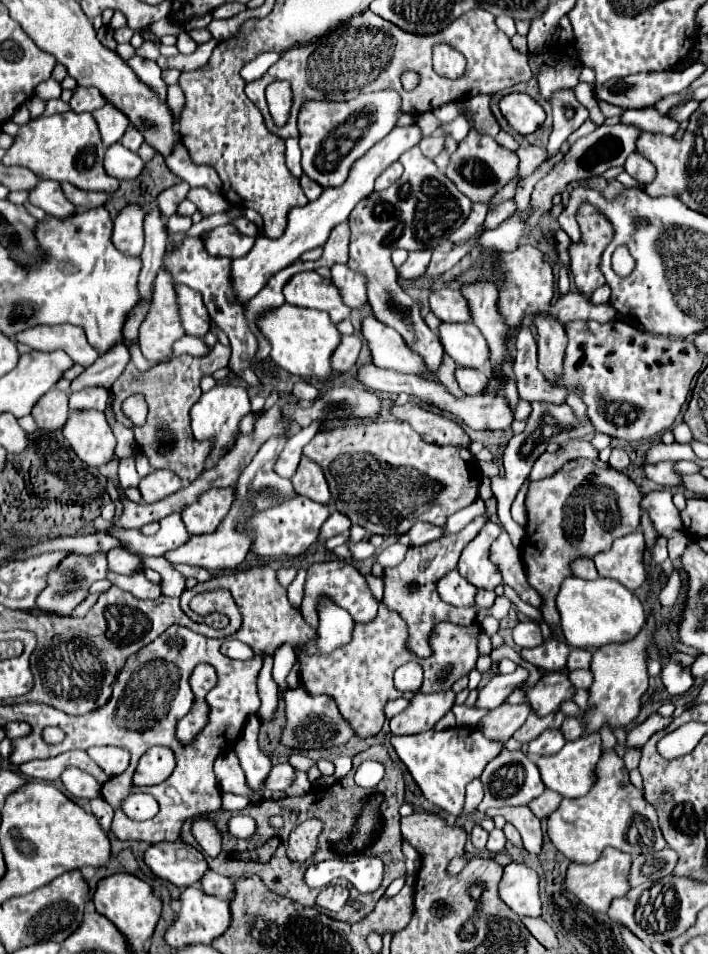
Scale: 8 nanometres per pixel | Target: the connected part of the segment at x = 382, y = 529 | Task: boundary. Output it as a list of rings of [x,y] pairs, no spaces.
[[[373,421],[371,425],[345,425],[317,433],[309,445],[303,447],[303,455],[317,461],[329,483],[335,507],[345,513],[353,523],[361,525],[369,533],[383,537],[405,533],[415,521],[433,523],[445,527],[449,515],[471,505],[477,499],[481,469],[473,453],[465,447],[427,443],[405,421]]]

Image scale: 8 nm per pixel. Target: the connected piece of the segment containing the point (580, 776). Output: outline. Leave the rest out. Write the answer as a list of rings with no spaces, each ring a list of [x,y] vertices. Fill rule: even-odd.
[[[595,733],[595,737],[579,737],[575,741],[567,741],[565,747],[555,755],[539,757],[537,767],[541,771],[541,779],[547,789],[557,791],[563,797],[575,799],[575,797],[585,795],[591,789],[593,779],[595,779],[593,769],[595,769],[599,757],[601,757],[601,739],[600,734]]]

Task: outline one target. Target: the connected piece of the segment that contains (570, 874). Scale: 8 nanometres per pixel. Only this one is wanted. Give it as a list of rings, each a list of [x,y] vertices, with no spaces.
[[[607,847],[595,863],[569,863],[567,875],[565,875],[565,887],[581,903],[585,903],[589,909],[605,913],[611,899],[621,897],[631,889],[629,883],[627,883],[627,873],[629,873],[629,867],[631,867],[631,859],[633,857],[629,853],[623,853],[619,849]]]

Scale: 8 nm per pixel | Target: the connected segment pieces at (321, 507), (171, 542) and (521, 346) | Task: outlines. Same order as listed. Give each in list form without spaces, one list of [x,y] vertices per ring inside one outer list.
[[[297,495],[291,501],[285,501],[283,505],[271,507],[269,511],[261,511],[257,513],[247,525],[243,525],[241,529],[249,529],[255,533],[255,545],[253,545],[253,553],[257,553],[259,557],[265,559],[279,559],[279,557],[297,557],[301,555],[311,543],[317,541],[319,529],[321,525],[327,521],[327,517],[331,515],[331,507],[325,503],[317,503],[311,501],[307,497]]]
[[[171,513],[161,521],[161,529],[153,537],[141,535],[137,529],[119,531],[111,529],[111,535],[121,537],[123,543],[127,543],[127,549],[143,555],[165,555],[167,551],[173,551],[189,541],[189,533],[185,531],[185,525],[181,521],[179,513]]]
[[[521,327],[515,339],[515,381],[519,397],[527,401],[545,401],[553,405],[563,405],[567,399],[567,389],[551,389],[537,369],[537,339],[531,327]]]

